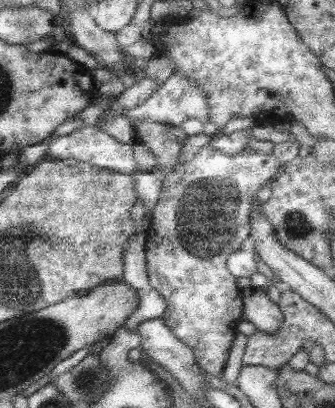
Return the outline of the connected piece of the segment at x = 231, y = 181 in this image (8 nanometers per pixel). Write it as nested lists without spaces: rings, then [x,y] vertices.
[[[142,119],[134,121],[131,126],[134,127],[134,142],[148,149],[156,159],[156,166],[152,171],[164,171],[158,199],[151,209],[152,216],[149,218],[144,245],[149,286],[160,293],[166,302],[166,309],[159,319],[174,337],[193,351],[200,370],[220,378],[237,324],[242,319],[241,292],[234,282],[235,277],[226,270],[225,259],[249,237],[250,204],[255,203],[258,189],[280,172],[281,163],[272,154],[242,150],[229,156],[206,144],[188,162],[176,164],[182,141],[186,139],[180,126]]]

